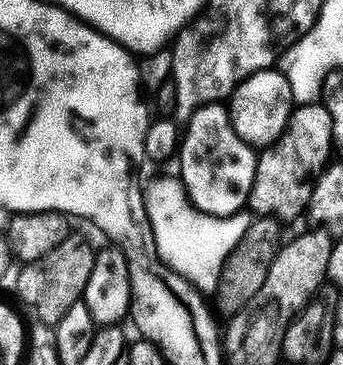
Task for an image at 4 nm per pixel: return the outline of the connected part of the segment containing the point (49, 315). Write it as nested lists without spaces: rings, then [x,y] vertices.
[[[69,234],[66,242],[54,246],[50,254],[42,254],[34,262],[24,264],[16,276],[16,292],[26,307],[32,308],[39,323],[55,326],[65,317],[70,306],[82,300],[90,270],[94,270],[97,249],[91,248],[82,237]]]

